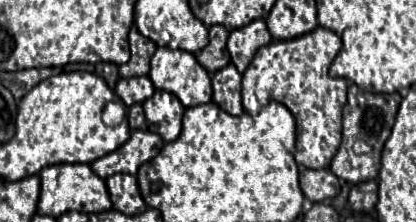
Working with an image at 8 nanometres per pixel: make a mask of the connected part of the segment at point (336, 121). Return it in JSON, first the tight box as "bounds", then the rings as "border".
{"bounds":[242,27,346,169],"border":[[[324,27],[288,39],[272,41],[258,49],[242,75],[242,103],[246,113],[256,115],[272,99],[284,103],[296,119],[296,163],[308,169],[326,169],[342,141],[342,107],[346,105],[346,79],[328,75],[330,63],[342,47],[340,37]]]}

